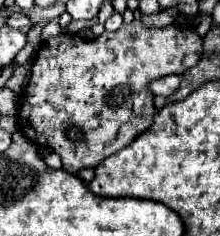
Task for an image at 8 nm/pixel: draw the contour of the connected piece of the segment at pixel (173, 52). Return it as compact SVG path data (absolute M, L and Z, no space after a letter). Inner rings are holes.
M141 19L121 25L117 31L105 31L95 39L83 39L71 33L59 33L41 45L35 53L31 77L25 87L21 111L17 117L19 131L35 145L53 149L69 173L79 173L85 167L97 167L103 159L127 147L135 137L147 131L155 119L153 93L149 91L149 81L171 75L185 73L189 67L197 65L203 55L203 37L191 27L181 27L171 23L167 27L145 27ZM69 129L81 129L81 139L71 141L67 137Z

